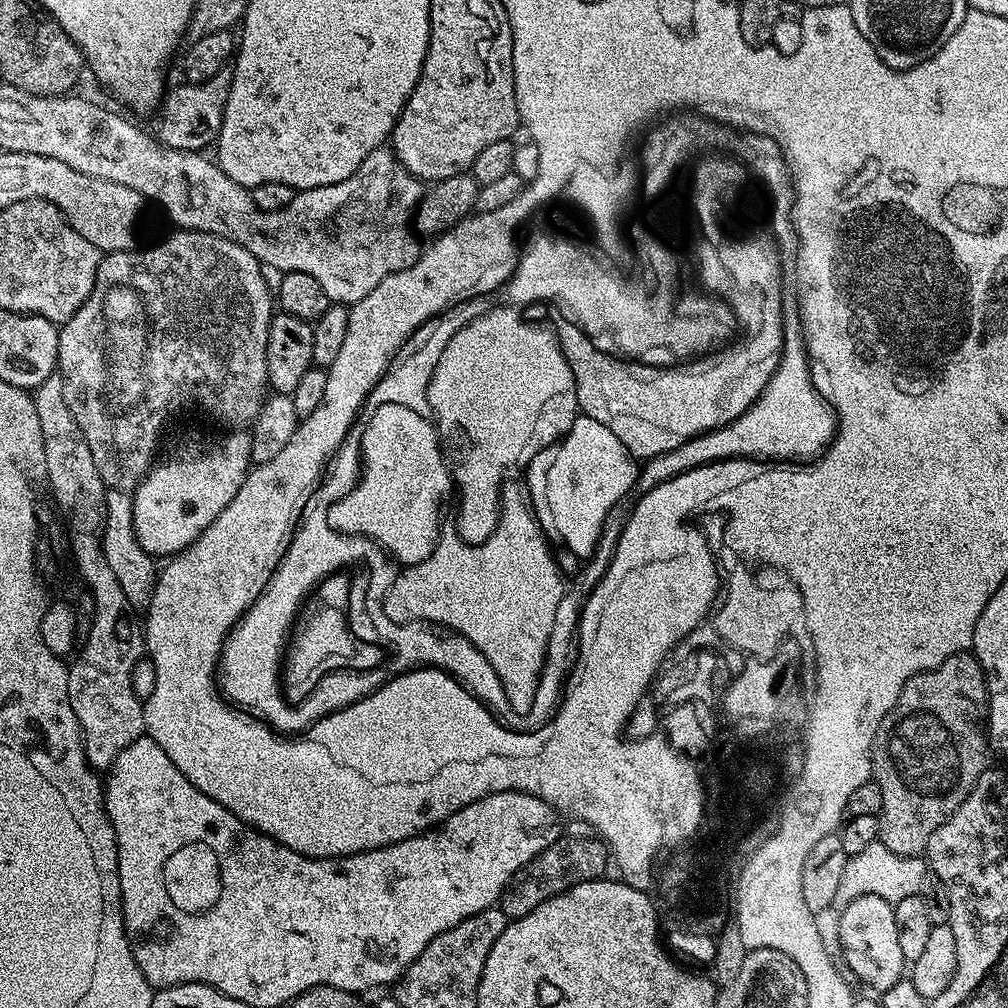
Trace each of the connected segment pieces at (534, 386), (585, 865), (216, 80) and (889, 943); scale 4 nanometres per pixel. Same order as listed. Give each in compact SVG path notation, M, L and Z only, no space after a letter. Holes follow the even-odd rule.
M512 306L502 308L500 310L489 310L489 312L480 316L474 322L470 322L462 330L458 330L458 334L454 334L454 338L450 338L450 342L446 346L446 350L442 350L442 358L438 358L438 366L434 366L434 374L428 384L428 401L434 410L434 419L440 431L440 442L442 451L446 457L447 463L450 465L452 479L455 487L460 492L460 513L457 514L457 522L455 531L465 543L475 544L478 539L486 540L492 531L492 519L488 515L495 513L492 507L493 497L496 496L496 482L499 480L503 471L511 467L518 466L518 462L522 461L529 464L539 452L551 449L556 443L556 434L567 434L572 428L572 424L576 421L578 415L578 405L576 403L576 383L574 382L574 374L570 370L570 366L566 362L566 358L560 353L560 346L556 343L556 337L551 331L543 332L540 328L535 328L532 324L527 324L522 317L519 316L517 309ZM480 511L486 514L483 520L474 519L479 516Z
M561 835L550 846L546 846L546 850L542 850L512 875L498 901L498 907L508 915L509 921L530 914L530 910L534 910L551 896L562 894L582 882L599 880L607 873L604 871L608 868L608 856L610 860L609 849L603 839L592 836Z
M230 66L218 70L215 76L201 84L180 82L176 89L163 97L159 109L160 132L158 139L167 148L177 148L183 152L200 152L204 147L215 145L224 121L225 104L229 100L233 72Z
M859 896L839 909L840 921L836 932L840 935L840 948L844 951L847 971L873 988L873 993L883 994L897 983L906 972L906 961L898 943L898 926L894 926L894 907L877 896Z

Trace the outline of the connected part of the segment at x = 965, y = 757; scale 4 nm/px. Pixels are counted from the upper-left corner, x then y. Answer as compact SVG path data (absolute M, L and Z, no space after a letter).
M971 651L959 652L942 666L919 672L904 683L898 702L882 718L872 743L872 776L882 790L879 814L879 843L899 856L923 857L928 850L930 834L938 830L958 810L978 778L990 766L988 723L988 678Z

